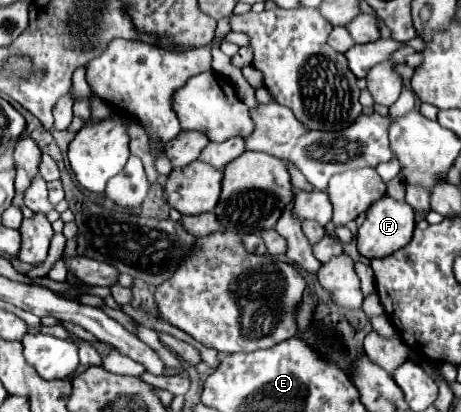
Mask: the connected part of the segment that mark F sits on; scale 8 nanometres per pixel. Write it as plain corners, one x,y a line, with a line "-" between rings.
386,195
368,209
366,221
360,225
358,235
356,235
358,237
358,251
360,251
360,255
364,255
368,259
382,259
384,255
390,255
392,251
398,251
400,247
408,245
412,239
412,231
414,231
412,207
404,201
396,201

